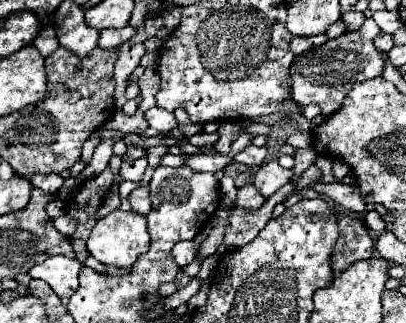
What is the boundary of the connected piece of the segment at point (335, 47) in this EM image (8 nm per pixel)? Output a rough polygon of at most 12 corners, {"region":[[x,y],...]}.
{"region":[[368,18],[296,56],[292,100],[340,108],[356,82],[382,74]]}

